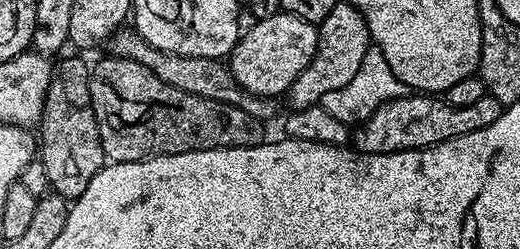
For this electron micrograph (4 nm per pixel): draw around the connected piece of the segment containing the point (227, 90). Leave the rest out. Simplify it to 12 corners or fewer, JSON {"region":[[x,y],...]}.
{"region":[[132,28],[107,49],[150,68],[158,80],[261,120],[277,99],[238,85],[219,58],[167,54]]}

